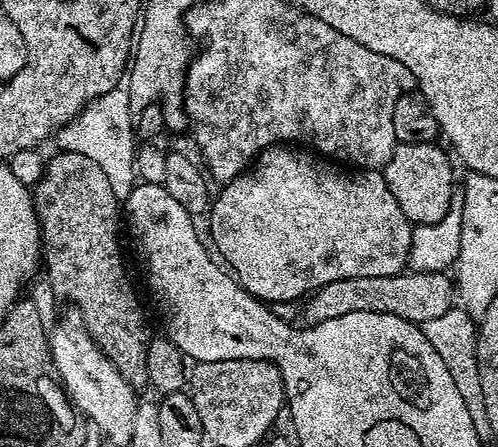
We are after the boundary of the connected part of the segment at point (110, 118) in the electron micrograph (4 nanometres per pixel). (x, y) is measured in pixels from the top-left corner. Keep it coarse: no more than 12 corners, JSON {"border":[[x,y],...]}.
{"border":[[122,75],[79,111],[71,150],[88,157],[125,202],[136,185],[137,130]]}

